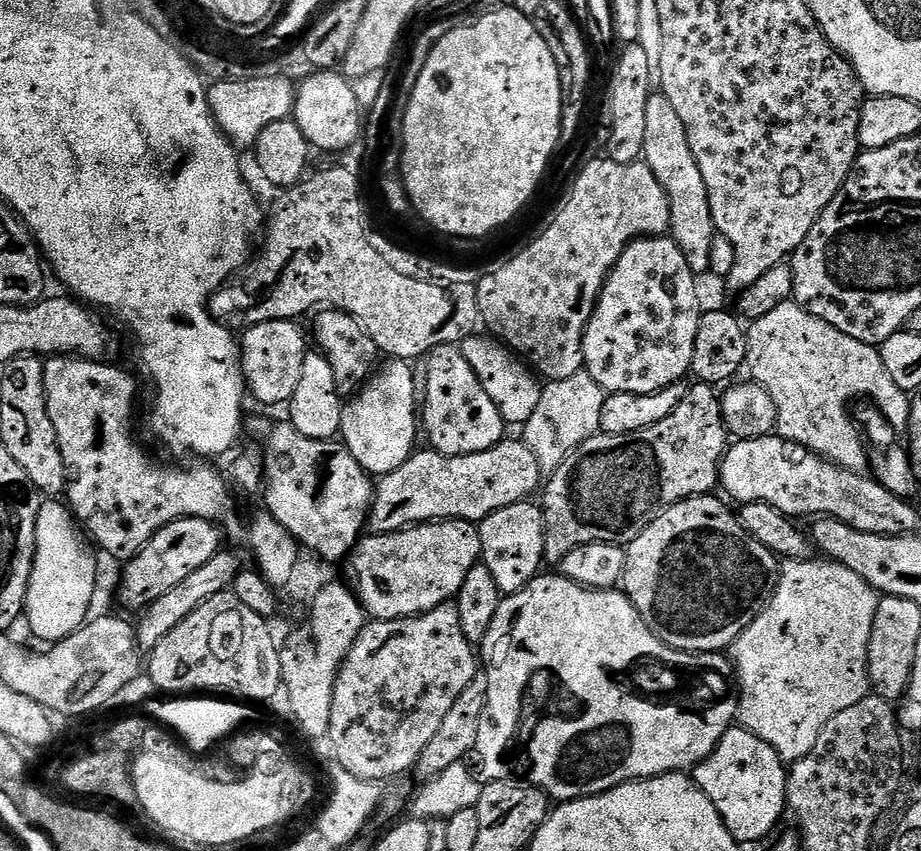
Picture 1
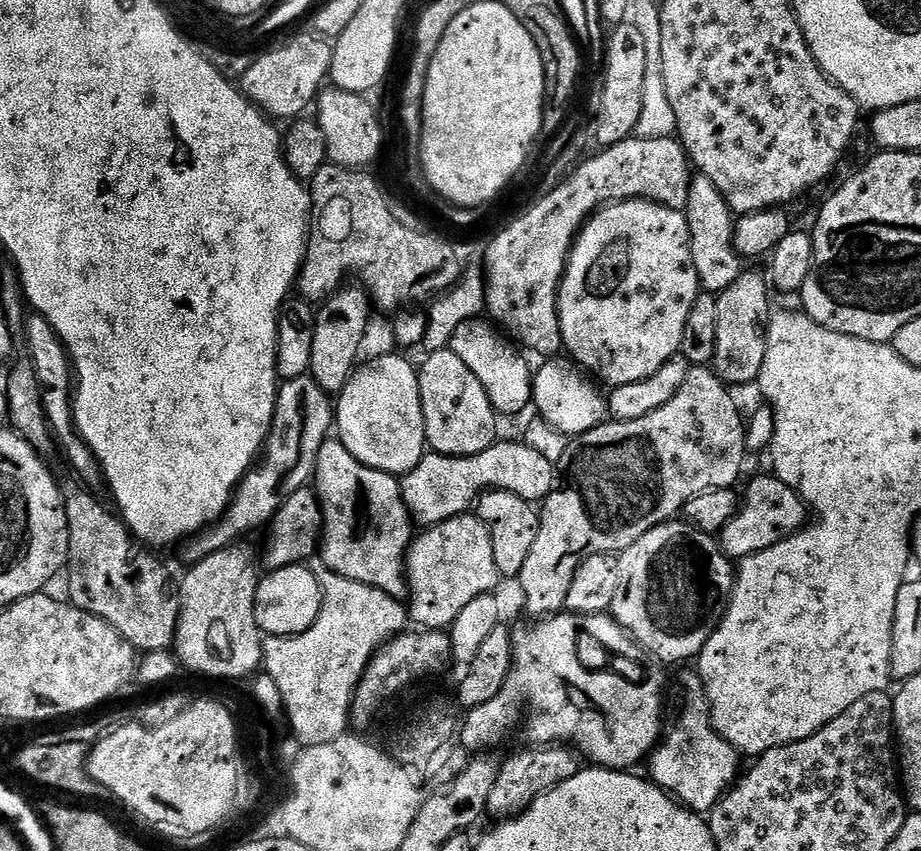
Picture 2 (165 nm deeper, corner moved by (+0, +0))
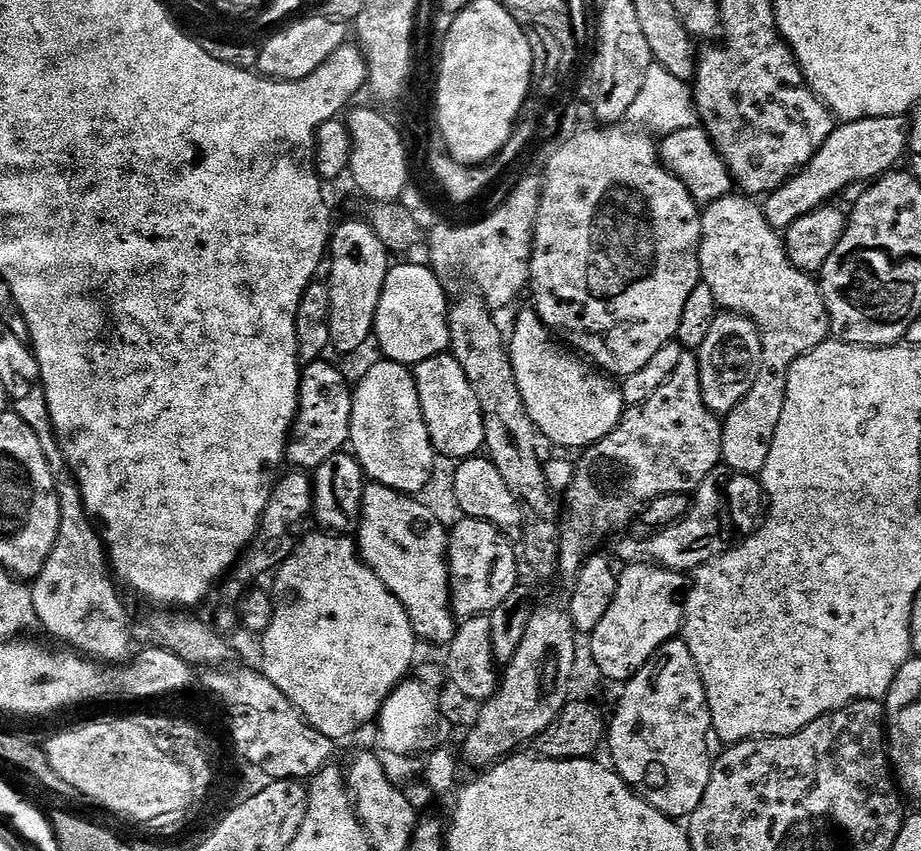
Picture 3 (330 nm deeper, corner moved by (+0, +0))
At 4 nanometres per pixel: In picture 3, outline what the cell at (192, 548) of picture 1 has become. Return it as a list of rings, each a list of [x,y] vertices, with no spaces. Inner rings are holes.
[[[321,358],[312,364],[305,364],[300,374],[300,405],[292,431],[288,433],[286,453],[287,463],[296,470],[315,470],[335,452],[345,451],[350,440],[354,388],[350,380],[348,384],[347,378],[326,361]]]

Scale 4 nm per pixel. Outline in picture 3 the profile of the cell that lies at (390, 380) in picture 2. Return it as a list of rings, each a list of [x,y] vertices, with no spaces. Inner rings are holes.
[[[377,360],[354,384],[350,448],[369,481],[399,492],[419,494],[438,467],[438,453],[426,430],[416,378],[409,365]]]

